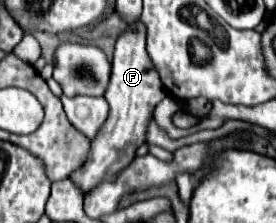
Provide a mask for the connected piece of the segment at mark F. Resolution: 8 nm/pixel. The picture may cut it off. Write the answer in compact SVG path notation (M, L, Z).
M134 22L126 28L126 32L116 42L116 52L112 60L112 76L106 90L106 100L110 104L110 112L94 140L90 142L90 152L84 164L70 174L70 180L78 186L78 190L86 196L100 182L110 182L134 160L136 148L144 144L148 122L152 120L152 112L160 100L168 96L166 88L160 84L160 76L146 52L146 28L142 22Z

